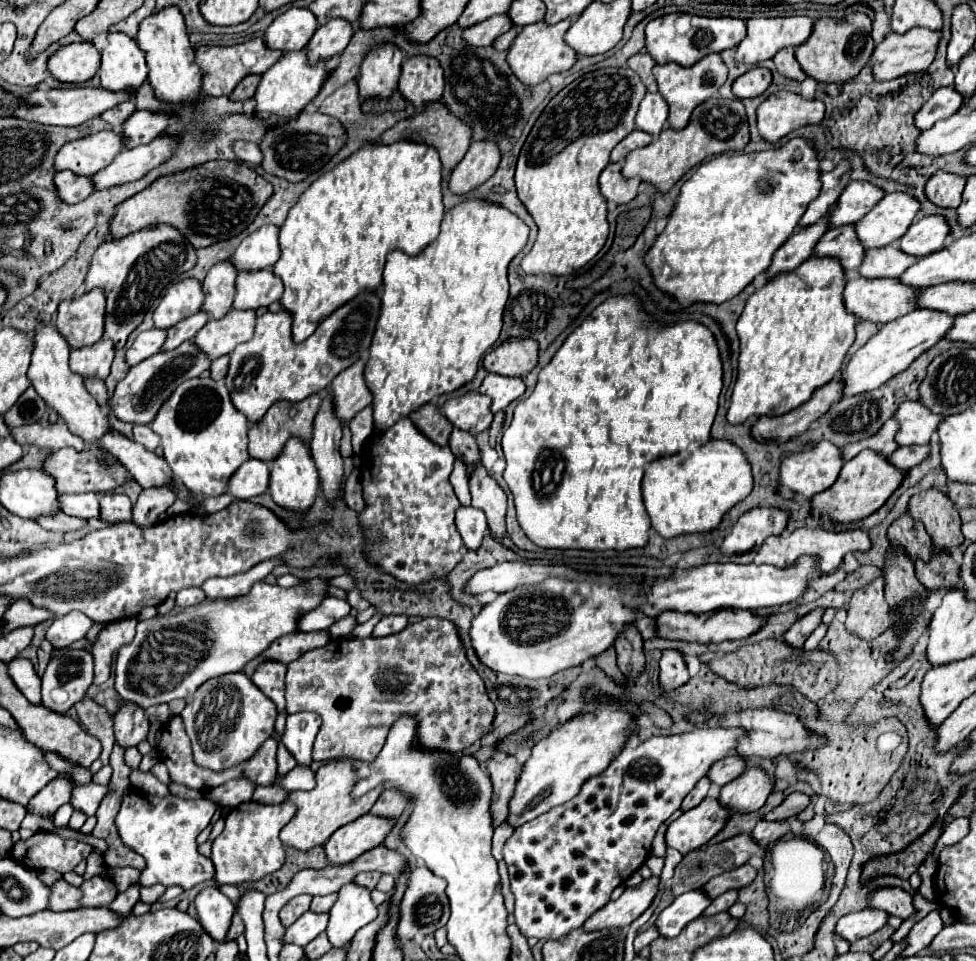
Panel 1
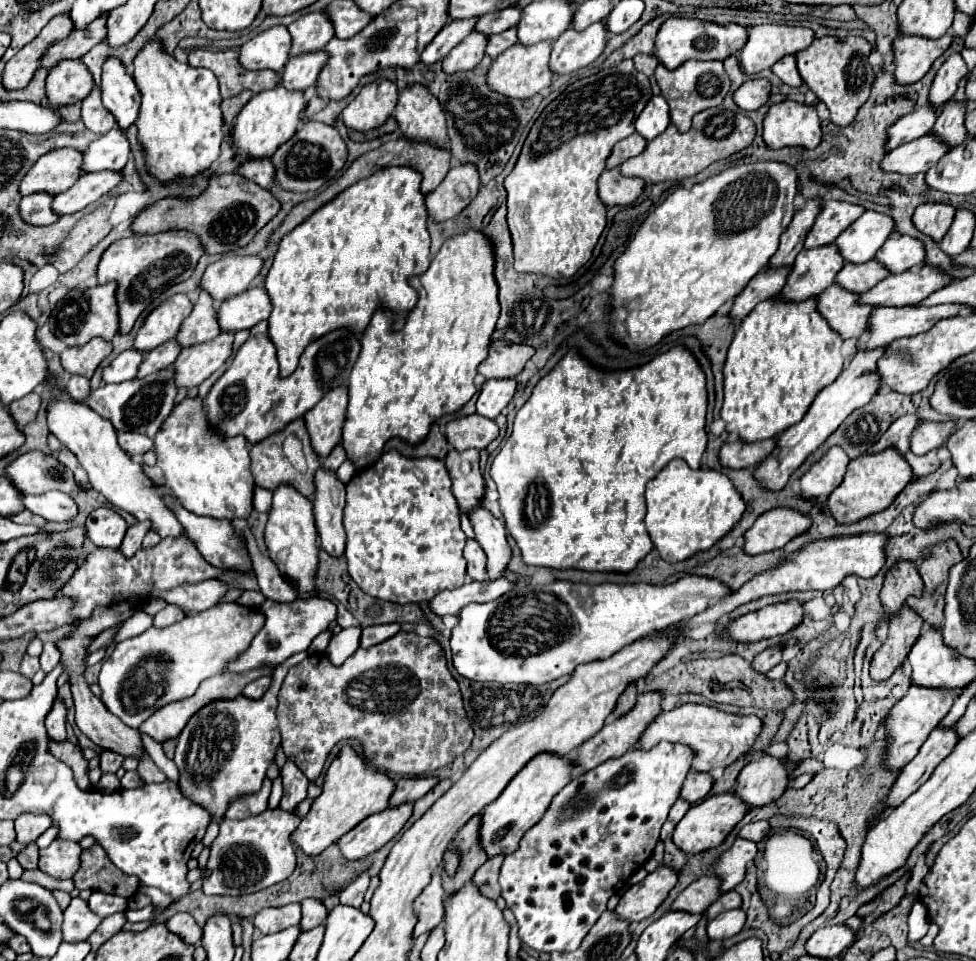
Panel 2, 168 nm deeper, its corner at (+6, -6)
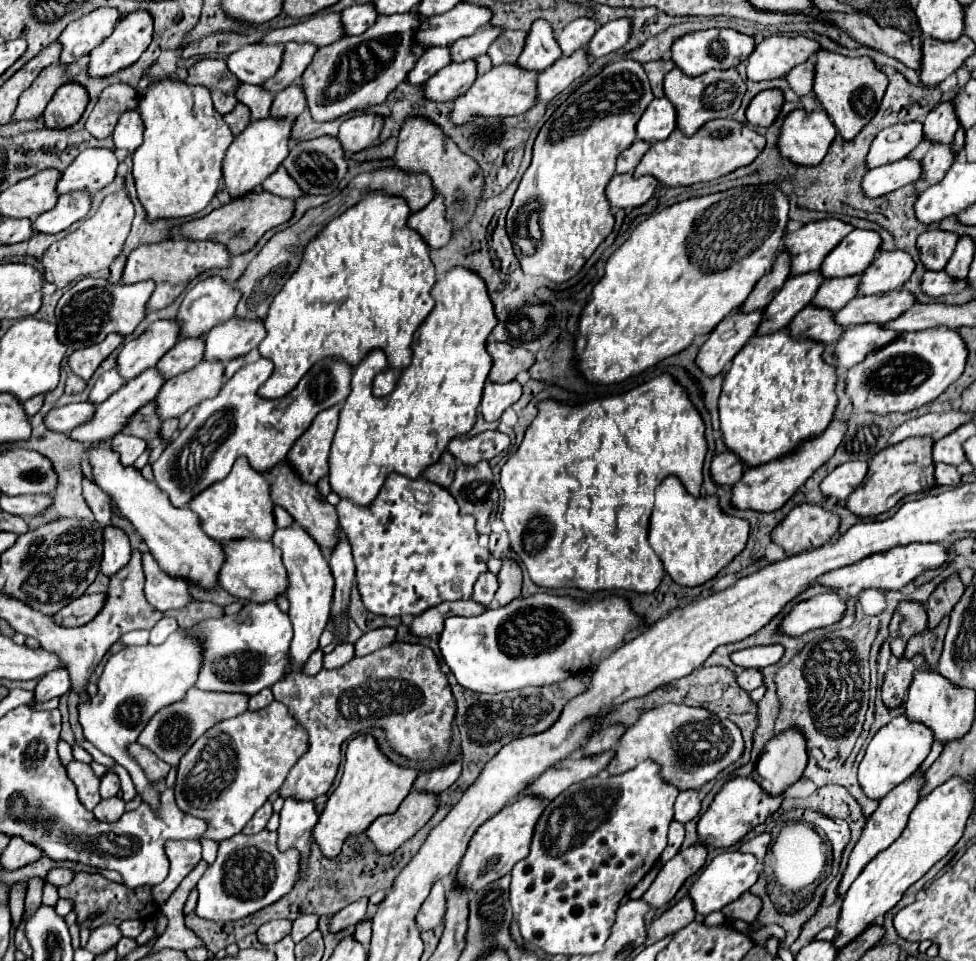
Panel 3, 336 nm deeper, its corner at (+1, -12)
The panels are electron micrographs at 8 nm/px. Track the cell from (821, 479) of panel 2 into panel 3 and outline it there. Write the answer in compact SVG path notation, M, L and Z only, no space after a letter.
M846 462L840 464L836 470L832 470L820 484L822 492L830 498L848 500L848 496L862 484L866 478L868 464L866 462Z

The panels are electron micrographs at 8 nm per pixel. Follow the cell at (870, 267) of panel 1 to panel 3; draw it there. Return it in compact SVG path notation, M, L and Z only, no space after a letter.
M860 276L824 280L824 282L820 284L816 296L812 298L810 306L826 308L826 310L830 310L830 312L838 312L844 304L848 304L848 300L852 300L852 298L856 296L858 282L860 282Z

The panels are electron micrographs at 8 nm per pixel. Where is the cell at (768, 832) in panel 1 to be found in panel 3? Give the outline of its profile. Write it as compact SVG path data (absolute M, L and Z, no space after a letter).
M722 852L718 854L700 874L698 878L692 882L692 886L688 888L688 896L696 908L696 914L706 916L714 910L724 908L726 904L738 900L746 890L750 890L750 886L756 882L758 872L756 872L756 862L752 854L742 854L742 852Z

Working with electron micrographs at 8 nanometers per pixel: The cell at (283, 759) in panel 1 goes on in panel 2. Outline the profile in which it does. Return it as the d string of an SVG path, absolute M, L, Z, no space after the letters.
M277 776L277 778L272 781L268 806L272 809L277 808L277 806L279 806L279 800L281 800L281 796L283 796L283 782L281 782L281 776Z

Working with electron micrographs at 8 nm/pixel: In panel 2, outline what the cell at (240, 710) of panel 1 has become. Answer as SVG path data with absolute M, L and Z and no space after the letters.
M309 652L293 654L279 666L273 674L273 684L269 692L259 700L249 700L245 696L237 698L219 698L205 704L189 722L185 730L177 736L177 750L175 750L175 764L179 768L179 786L181 792L195 804L205 806L217 818L223 818L227 804L231 798L257 792L265 778L267 766L275 758L275 750L281 742L279 726L275 718L277 708L277 692L287 674L297 660L303 660Z

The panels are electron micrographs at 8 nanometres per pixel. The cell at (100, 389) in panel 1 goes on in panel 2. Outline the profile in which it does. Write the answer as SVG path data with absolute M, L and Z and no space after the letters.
M71 376L67 380L67 394L75 400L85 400L91 394L91 386L89 386L89 378L85 376Z

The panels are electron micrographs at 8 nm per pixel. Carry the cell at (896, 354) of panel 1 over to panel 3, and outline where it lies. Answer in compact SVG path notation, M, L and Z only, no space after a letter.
M834 416L832 424L818 438L812 438L808 444L804 442L794 454L762 464L758 468L748 468L744 476L732 486L732 500L730 500L732 506L738 510L756 510L756 512L774 512L782 508L794 496L794 492L812 476L812 472L834 454L834 448L838 448L844 432L846 422L840 422L838 416Z

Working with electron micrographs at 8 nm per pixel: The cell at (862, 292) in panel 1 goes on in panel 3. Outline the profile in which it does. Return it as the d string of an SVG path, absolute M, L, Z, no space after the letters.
M806 306L802 312L798 312L792 322L788 324L792 338L808 338L814 342L822 342L826 346L832 346L838 336L842 336L844 328L834 322L834 314L824 308L812 308Z

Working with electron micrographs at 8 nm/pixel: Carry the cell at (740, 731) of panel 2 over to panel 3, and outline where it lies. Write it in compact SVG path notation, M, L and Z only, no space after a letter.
M662 704L646 710L636 724L632 724L618 742L612 764L606 768L610 776L634 768L642 760L654 760L660 766L662 780L674 784L680 794L674 802L674 820L690 822L700 812L698 792L706 782L714 780L718 772L742 756L744 740L740 728L728 718L718 718L704 708L690 708L684 704Z

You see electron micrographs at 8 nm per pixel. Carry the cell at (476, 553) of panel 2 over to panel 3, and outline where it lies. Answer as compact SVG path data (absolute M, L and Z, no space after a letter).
M486 572L478 578L478 582L474 584L474 594L472 594L472 600L476 600L478 604L482 604L484 608L490 608L492 606L492 600L494 600L494 594L498 590L498 580L492 572Z

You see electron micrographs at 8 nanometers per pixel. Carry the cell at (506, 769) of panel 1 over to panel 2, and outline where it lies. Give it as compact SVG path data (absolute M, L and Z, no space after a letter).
M477 814L457 834L455 846L461 852L461 866L453 878L447 878L447 876L443 878L443 888L447 894L451 894L453 890L457 890L465 882L469 882L473 878L475 870L487 860L487 854L481 850L479 828L481 828L481 816Z

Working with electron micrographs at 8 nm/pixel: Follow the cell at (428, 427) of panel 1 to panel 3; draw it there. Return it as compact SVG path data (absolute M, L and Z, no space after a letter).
M446 450L440 458L440 462L436 462L434 466L430 466L422 476L428 480L428 482L434 482L442 488L450 488L452 480L454 480L454 472L456 472L456 460L454 456L450 456L450 452Z

